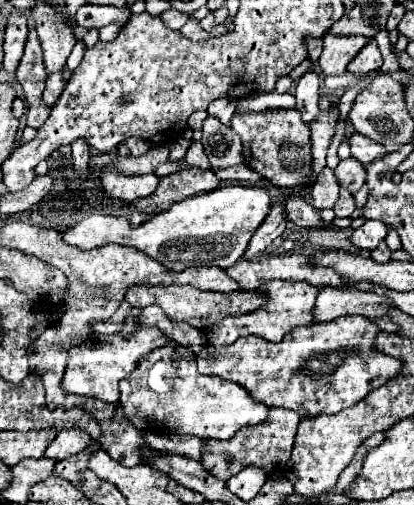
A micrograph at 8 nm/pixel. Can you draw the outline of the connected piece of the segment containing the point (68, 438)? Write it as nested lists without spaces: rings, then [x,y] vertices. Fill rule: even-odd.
[[[60,430],[54,442],[46,448],[44,456],[54,458],[54,460],[64,460],[72,454],[82,452],[90,444],[90,434],[84,430]]]

